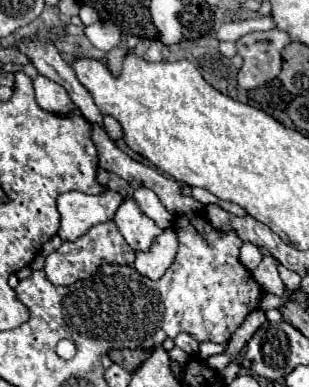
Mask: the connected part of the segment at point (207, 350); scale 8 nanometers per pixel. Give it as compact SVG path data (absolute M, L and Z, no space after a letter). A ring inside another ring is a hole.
M210 341L202 342L199 344L199 356L201 359L206 360L208 357L220 354L224 352L227 348L227 343L225 344L215 344Z

